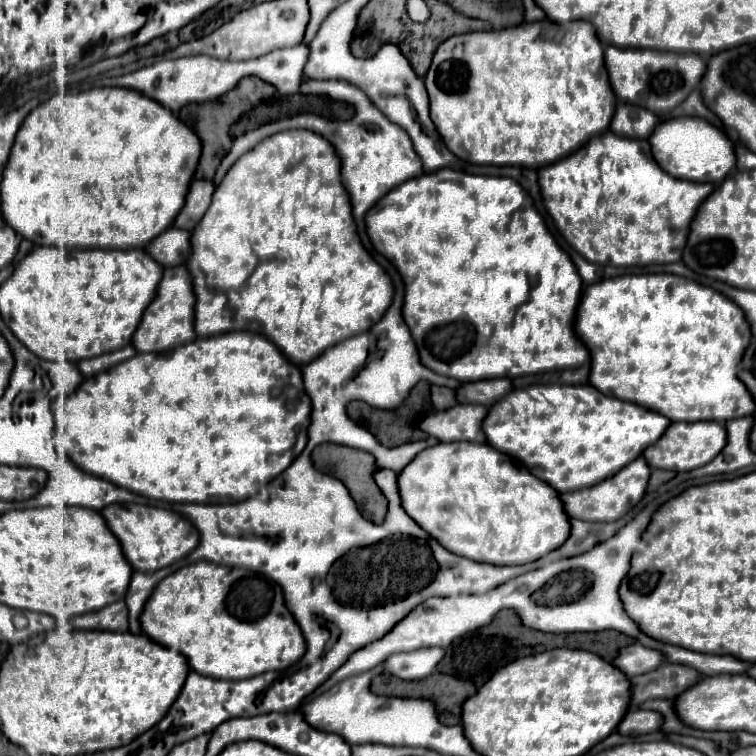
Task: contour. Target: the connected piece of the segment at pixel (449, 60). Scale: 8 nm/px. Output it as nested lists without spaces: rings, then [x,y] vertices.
[[[549,19],[533,21],[533,23],[521,23],[515,27],[499,29],[499,31],[471,31],[463,35],[453,35],[447,41],[443,41],[431,61],[431,67],[427,75],[423,77],[427,93],[429,93],[429,111],[431,119],[443,137],[447,149],[451,149],[459,159],[475,165],[521,165],[521,167],[541,167],[547,163],[555,163],[569,153],[573,153],[577,147],[587,143],[591,137],[605,133],[609,129],[611,117],[615,113],[615,95],[609,85],[607,69],[603,63],[603,45],[599,43],[595,29],[587,21],[569,21],[569,23],[553,23]]]

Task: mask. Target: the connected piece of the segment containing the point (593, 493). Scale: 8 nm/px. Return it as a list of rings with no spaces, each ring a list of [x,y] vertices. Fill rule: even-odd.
[[[639,457],[639,461],[631,461],[631,465],[615,473],[615,477],[609,477],[607,481],[601,481],[591,489],[577,489],[575,493],[563,493],[559,495],[559,499],[569,517],[579,517],[581,521],[615,521],[621,515],[625,515],[643,497],[649,481],[649,473],[651,471],[647,463],[643,461],[643,457]]]

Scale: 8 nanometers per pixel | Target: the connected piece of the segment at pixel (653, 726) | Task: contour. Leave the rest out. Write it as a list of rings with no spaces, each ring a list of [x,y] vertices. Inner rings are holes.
[[[629,709],[623,717],[623,721],[617,727],[617,733],[621,735],[645,735],[653,733],[661,727],[661,715],[655,711],[645,709]]]

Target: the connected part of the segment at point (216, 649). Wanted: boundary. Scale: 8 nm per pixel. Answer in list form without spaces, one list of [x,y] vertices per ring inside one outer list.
[[[197,561],[197,563],[185,565],[179,571],[171,573],[169,577],[165,577],[163,581],[159,581],[159,585],[153,591],[153,595],[147,599],[147,605],[143,607],[143,613],[141,613],[139,621],[141,621],[141,629],[143,629],[143,633],[147,633],[147,637],[151,637],[153,641],[159,641],[159,645],[167,645],[167,649],[175,649],[177,653],[183,653],[193,671],[197,671],[201,675],[207,675],[207,677],[215,677],[215,679],[249,679],[253,675],[265,673],[265,671],[283,671],[283,669],[291,667],[293,663],[297,663],[305,653],[305,639],[303,639],[301,629],[295,623],[293,615],[285,607],[283,593],[281,593],[277,583],[273,583],[271,579],[267,579],[263,575],[255,575],[255,573],[251,573],[247,569],[219,567],[219,565],[213,565],[209,561]]]

